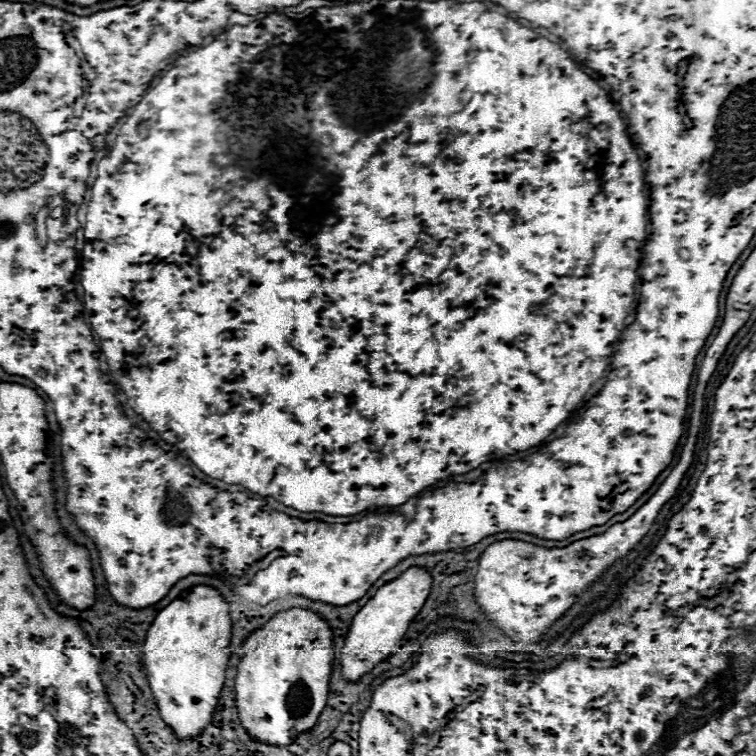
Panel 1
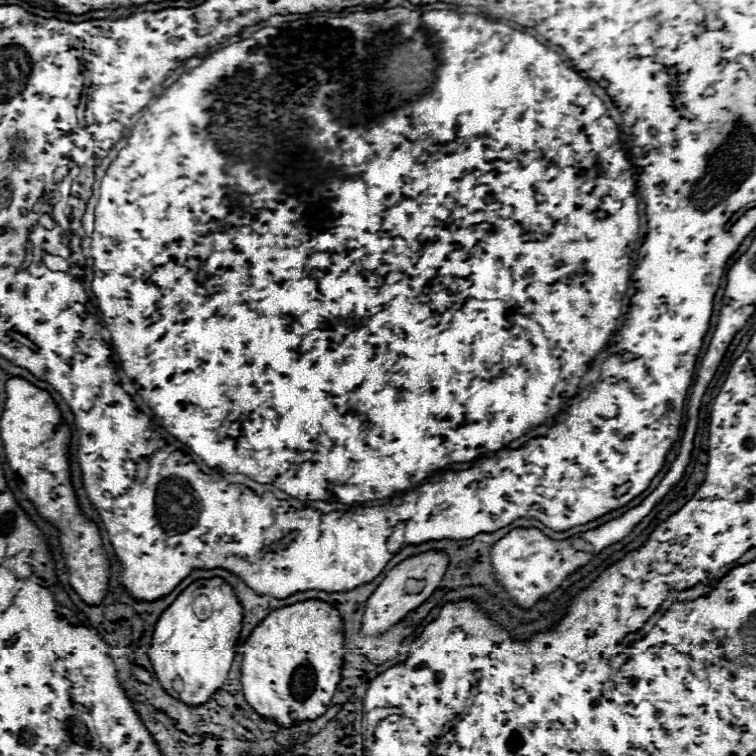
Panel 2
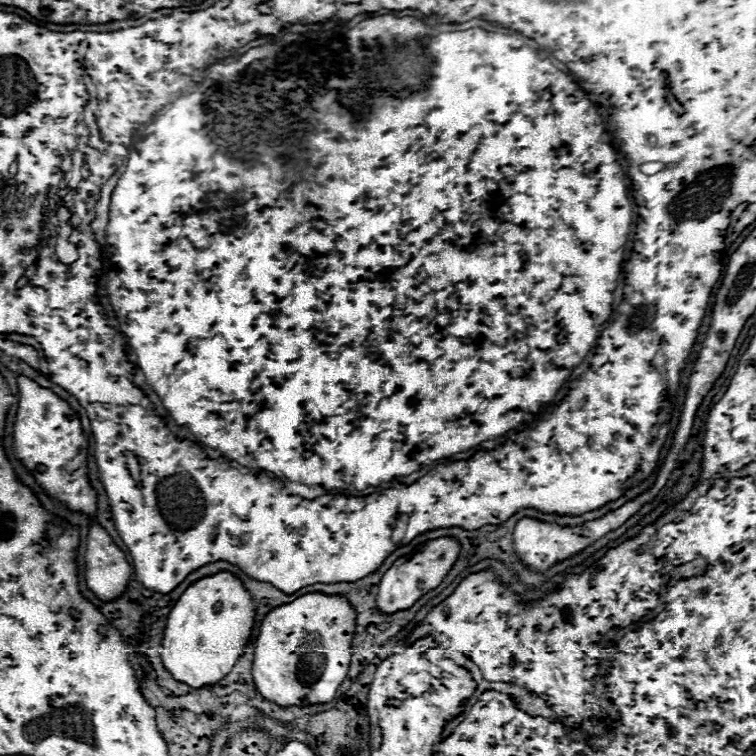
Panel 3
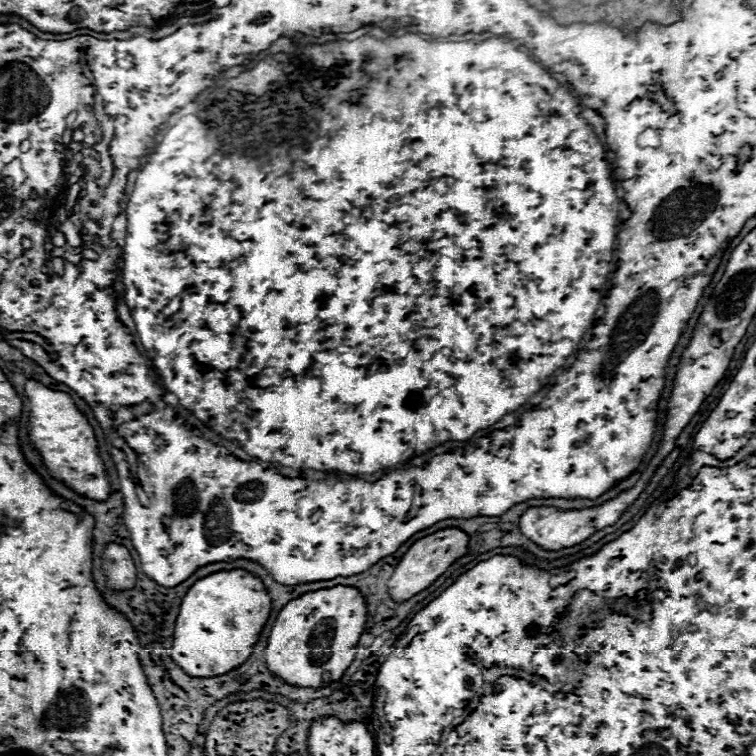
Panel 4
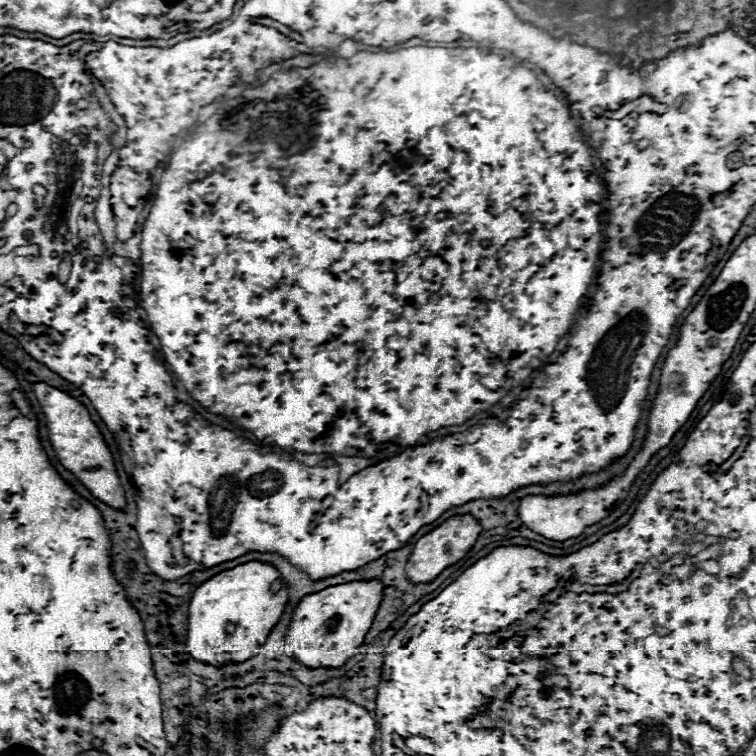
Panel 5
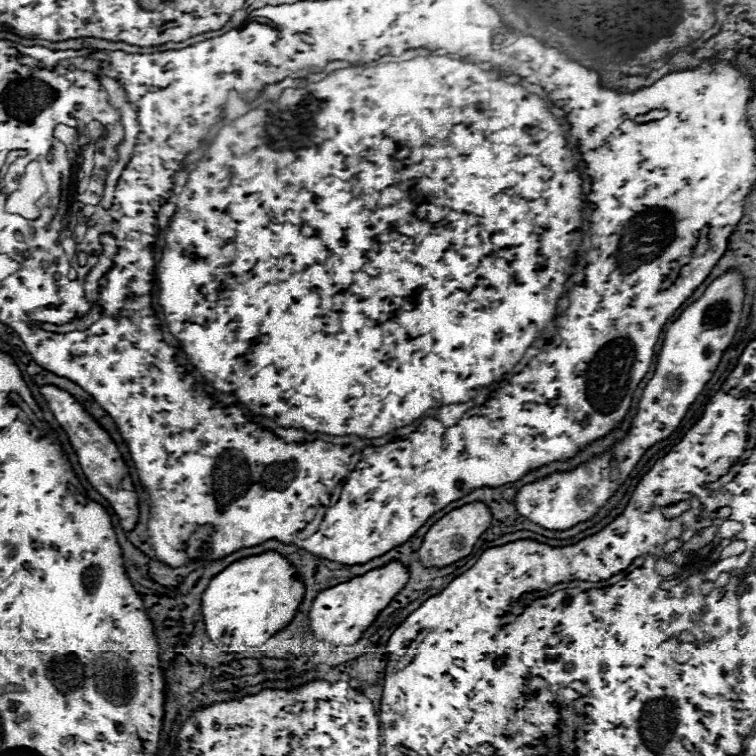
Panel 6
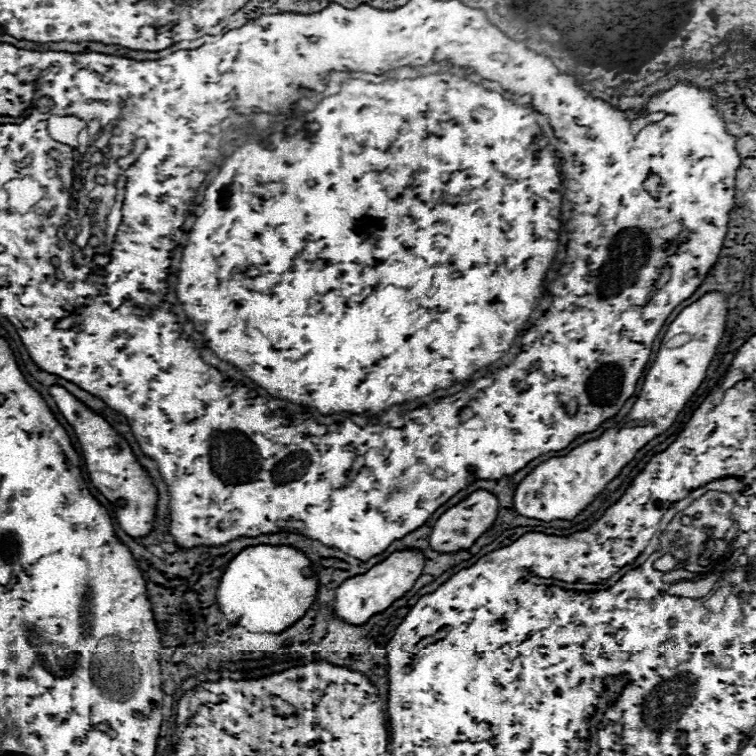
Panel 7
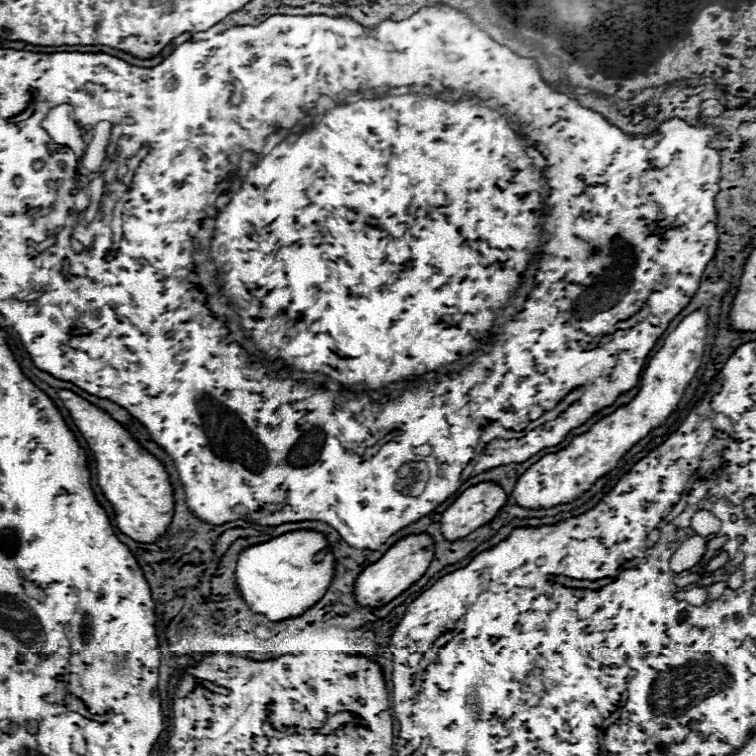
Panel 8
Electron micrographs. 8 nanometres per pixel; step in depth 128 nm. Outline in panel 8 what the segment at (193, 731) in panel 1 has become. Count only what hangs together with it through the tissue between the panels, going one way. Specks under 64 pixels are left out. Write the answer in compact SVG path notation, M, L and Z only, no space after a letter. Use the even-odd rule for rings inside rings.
M288 532L278 538L272 538L264 544L256 544L240 552L236 562L236 590L246 602L252 614L264 616L268 622L282 622L286 618L302 616L312 608L326 592L334 574L334 556L326 546L326 538L318 532Z

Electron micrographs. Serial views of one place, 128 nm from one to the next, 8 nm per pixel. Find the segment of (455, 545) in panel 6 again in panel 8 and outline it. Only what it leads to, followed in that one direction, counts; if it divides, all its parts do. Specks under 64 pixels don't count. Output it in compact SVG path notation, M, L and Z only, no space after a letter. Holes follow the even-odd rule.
M480 482L464 490L452 506L442 512L440 532L446 540L460 540L488 524L506 504L506 492L492 482Z

